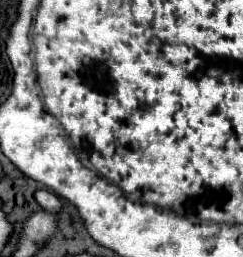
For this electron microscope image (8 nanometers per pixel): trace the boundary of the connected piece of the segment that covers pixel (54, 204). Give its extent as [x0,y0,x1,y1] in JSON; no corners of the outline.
[35,191,63,213]

